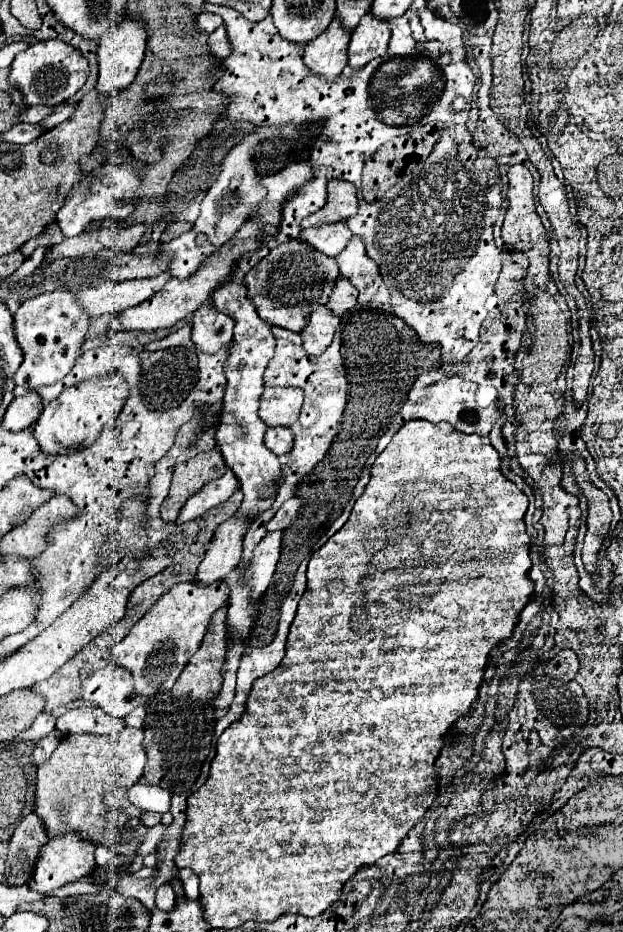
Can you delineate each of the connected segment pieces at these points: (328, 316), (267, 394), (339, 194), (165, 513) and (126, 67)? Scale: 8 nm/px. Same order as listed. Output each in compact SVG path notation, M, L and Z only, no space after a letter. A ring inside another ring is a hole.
M325 305L323 307L317 307L313 313L311 313L311 319L309 319L309 325L301 331L301 337L303 337L303 349L309 353L309 355L321 355L333 341L333 335L339 327L341 319L335 317Z
M265 387L259 415L267 427L289 427L299 419L303 407L303 389Z
M333 179L333 181L329 181L327 189L329 189L329 199L327 199L325 207L319 209L317 213L305 217L301 221L301 229L347 221L351 215L357 213L357 189L353 183Z
M217 447L211 451L197 453L193 459L185 463L179 463L173 471L171 491L161 505L161 519L171 523L177 521L185 501L197 491L201 491L205 483L219 479L223 473L225 473L225 461Z
M125 17L119 23L115 23L115 27L109 29L109 33L105 33L99 41L99 81L97 81L97 91L99 93L117 93L123 91L131 85L131 81L135 79L143 57L145 57L145 45L147 45L147 31L145 25L141 23L139 17Z

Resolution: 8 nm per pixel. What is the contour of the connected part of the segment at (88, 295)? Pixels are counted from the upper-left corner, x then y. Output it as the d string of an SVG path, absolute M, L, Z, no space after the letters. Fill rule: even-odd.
M165 271L151 279L135 279L135 281L121 281L121 283L105 283L99 287L83 289L77 293L83 309L91 317L99 317L105 313L121 313L129 307L151 299L163 285L171 279L171 271Z

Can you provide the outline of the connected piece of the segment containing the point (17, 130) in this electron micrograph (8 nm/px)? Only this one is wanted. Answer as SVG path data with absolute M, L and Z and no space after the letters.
M19 123L13 129L3 133L3 141L25 145L25 143L31 143L33 139L37 139L39 135L43 135L43 131L45 131L43 127L37 127L37 125L31 125L31 123Z

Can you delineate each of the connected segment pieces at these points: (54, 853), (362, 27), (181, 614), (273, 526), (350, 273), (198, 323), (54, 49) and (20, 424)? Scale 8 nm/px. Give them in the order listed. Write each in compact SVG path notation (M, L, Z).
M75 833L57 835L57 837L51 837L49 843L43 847L33 871L33 879L29 881L29 887L45 895L57 887L63 887L67 883L79 881L81 877L87 877L93 871L93 867L95 867L95 847L91 843L81 841L79 835Z
M371 11L359 21L359 25L351 33L349 45L349 69L361 69L371 59L387 53L389 45L389 21L377 19Z
M197 581L179 583L159 603L137 621L129 635L121 639L113 649L113 663L131 671L135 679L135 691L139 695L157 695L173 687L191 655L203 641L209 627L211 615L229 599L227 581L217 581L213 585L199 585Z
M293 497L289 501L285 501L281 505L281 509L275 513L275 517L267 523L267 531L277 531L277 529L287 529L295 519L297 519L297 513L303 505L303 499L301 497Z
M353 235L347 249L337 255L341 275L359 291L359 303L389 303L389 291L379 275L379 265L365 255L363 241Z
M203 305L193 313L193 343L205 353L215 353L221 347L229 347L233 339L235 321L219 313L213 305Z
M39 41L31 45L27 51L19 53L11 65L9 83L23 93L25 105L59 105L73 97L87 81L89 63L75 47L59 41Z
M27 391L21 397L15 397L13 403L7 407L7 413L3 417L1 427L7 431L21 431L31 427L43 411L43 399L37 391Z

